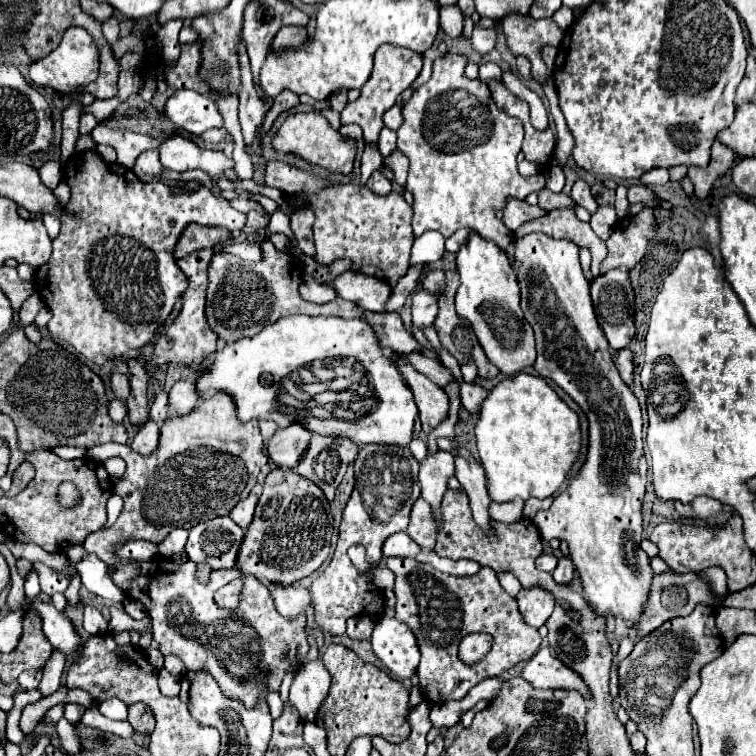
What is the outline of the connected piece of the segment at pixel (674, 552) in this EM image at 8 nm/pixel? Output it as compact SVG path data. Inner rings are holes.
M730 518L720 532L710 528L694 528L682 522L666 522L658 524L650 540L658 546L660 558L674 570L674 572L700 572L712 566L720 566L728 576L728 592L738 592L752 586L752 550L744 540L742 520Z

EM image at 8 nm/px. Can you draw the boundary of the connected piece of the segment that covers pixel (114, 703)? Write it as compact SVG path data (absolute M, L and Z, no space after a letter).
M116 696L100 702L98 710L100 710L102 716L106 716L110 720L126 720L126 716L128 716L128 706Z

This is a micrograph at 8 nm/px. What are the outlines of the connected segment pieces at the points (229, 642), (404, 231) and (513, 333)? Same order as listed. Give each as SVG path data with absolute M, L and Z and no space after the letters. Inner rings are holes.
M156 556L154 560L142 562L140 570L116 570L112 580L130 598L146 606L154 640L160 644L164 656L178 656L190 672L210 674L224 696L240 700L246 708L254 708L260 700L266 700L270 692L280 690L288 672L296 676L308 654L306 618L294 622L284 620L274 606L270 590L254 576L240 576L238 568L212 570L210 580L204 584L194 576L194 566L190 560L178 566L164 556ZM232 578L244 580L242 600L236 612L224 610L214 602L214 592Z
M342 184L332 186L326 192L308 198L310 208L316 212L314 240L318 264L332 264L338 258L348 258L352 262L352 272L362 272L386 280L390 286L408 272L410 250L414 244L412 234L412 206L402 194L390 192L380 196L372 192L366 184Z
M474 234L458 250L456 256L460 288L456 294L456 312L460 318L466 318L482 344L488 360L506 376L518 374L524 368L532 366L536 360L534 348L534 330L524 320L520 308L520 286L516 272L512 270L504 250L496 244Z

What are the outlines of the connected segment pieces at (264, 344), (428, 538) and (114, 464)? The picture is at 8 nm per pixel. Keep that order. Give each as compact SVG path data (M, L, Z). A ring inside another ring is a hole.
M288 316L276 324L270 324L268 328L264 328L260 334L256 334L254 338L244 338L238 340L234 344L226 344L222 350L214 352L214 356L210 356L210 368L204 370L198 378L196 378L196 392L200 396L200 400L206 400L210 396L214 396L216 392L224 392L228 394L234 404L236 404L236 414L242 422L248 420L272 420L278 424L278 428L286 428L290 424L302 424L306 430L310 432L318 432L318 434L330 434L330 436L344 436L354 440L356 444L384 444L384 446L408 446L414 438L414 420L418 418L418 408L412 396L412 390L406 386L402 374L398 372L398 368L392 364L392 360L386 356L386 352L378 346L376 336L372 332L372 328L362 322L362 320L344 320L344 318L336 318L336 316ZM326 358L352 358L356 362L362 364L366 378L370 382L370 386L374 388L374 406L366 404L364 410L354 410L354 418L352 420L338 420L338 418L328 418L322 420L318 416L312 416L312 406L308 406L308 402L294 402L292 398L292 384L294 382L294 374L304 368L306 364L312 364L314 360L326 360ZM290 380L290 384L286 386L284 382Z
M418 498L412 506L408 534L422 548L434 548L436 544L436 524L432 520L432 510L428 508L428 502L424 502L422 498Z
M119 457L108 458L103 466L110 477L121 477L126 470L126 463Z

